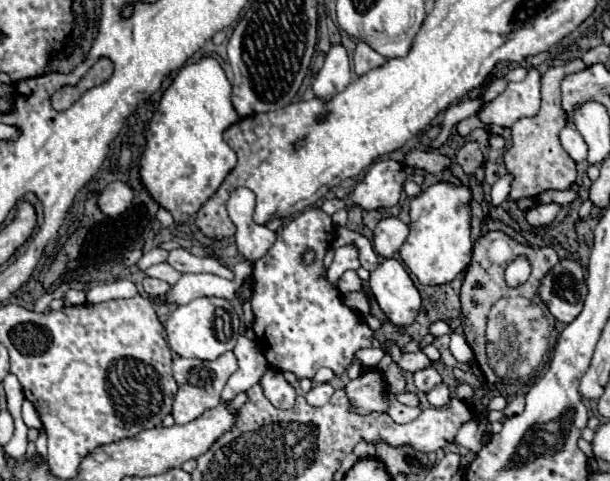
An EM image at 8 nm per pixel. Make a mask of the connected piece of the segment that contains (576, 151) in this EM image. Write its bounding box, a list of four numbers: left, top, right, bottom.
[560,125,588,163]

